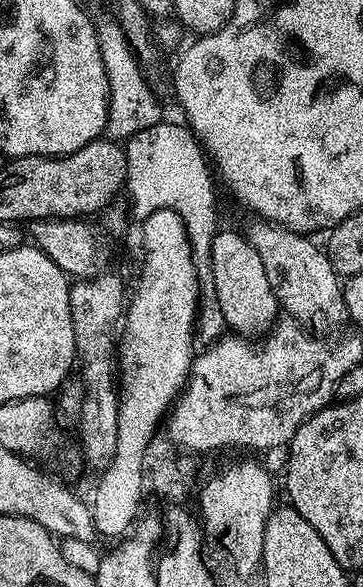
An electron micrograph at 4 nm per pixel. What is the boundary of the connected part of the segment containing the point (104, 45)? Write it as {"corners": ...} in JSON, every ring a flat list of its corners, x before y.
{"corners":[[115,20,100,23,97,39,103,56,103,68,107,72,109,81,109,115,105,125,105,134,113,140,126,140,133,134,162,121,161,106,157,103,148,80,145,79,146,71,137,61,137,55,130,48,129,41,126,40,119,23]]}

